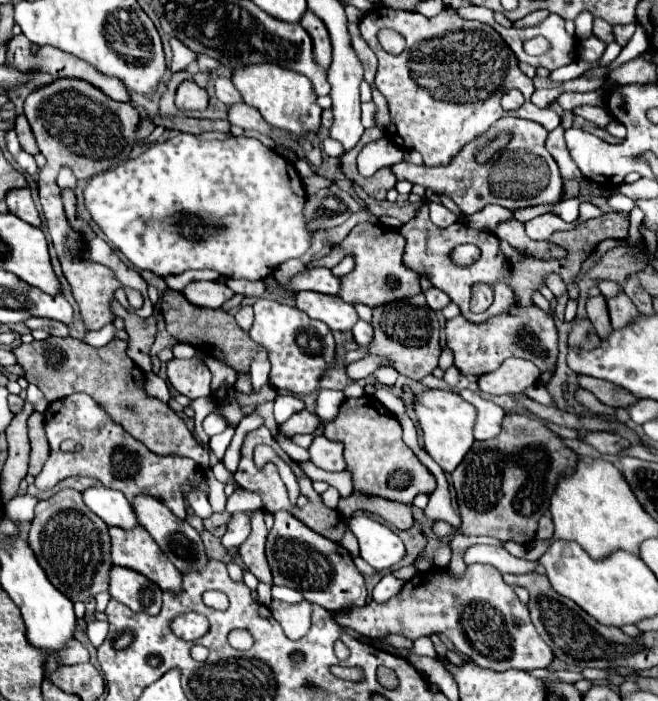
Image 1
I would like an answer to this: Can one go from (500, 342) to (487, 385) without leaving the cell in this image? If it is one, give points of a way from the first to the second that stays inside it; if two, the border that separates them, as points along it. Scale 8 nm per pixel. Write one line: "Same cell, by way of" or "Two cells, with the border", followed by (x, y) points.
Two cells, with the border (477, 379), (480, 376), (485, 376), (487, 373), (496, 371), (501, 366), (501, 363), (508, 358), (521, 358), (532, 361), (542, 372)

